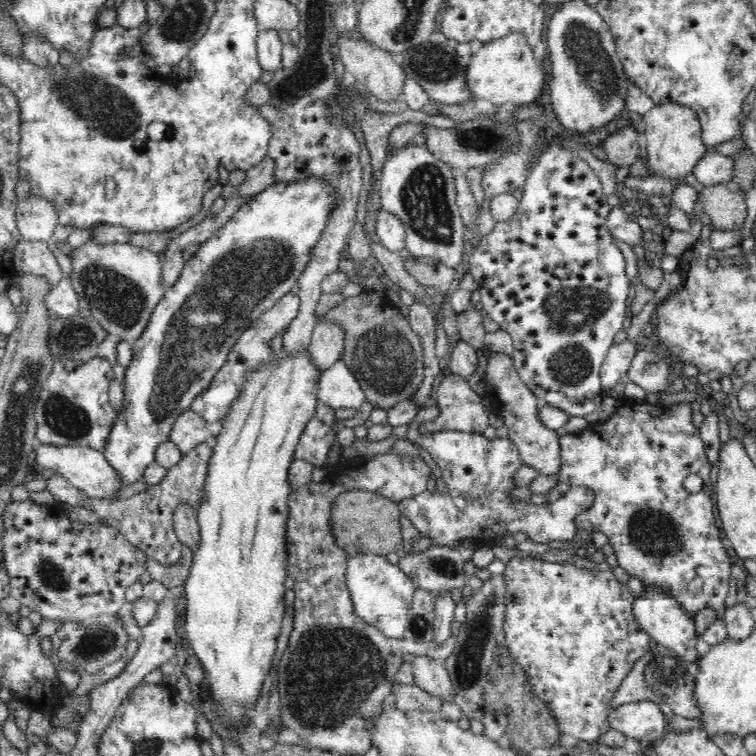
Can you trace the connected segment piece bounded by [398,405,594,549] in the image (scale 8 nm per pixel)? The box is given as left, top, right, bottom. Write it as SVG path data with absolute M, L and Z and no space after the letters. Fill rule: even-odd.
M438 405L421 407L412 422L408 423L407 438L418 447L424 447L431 455L432 460L442 470L442 480L446 486L446 492L429 491L416 494L414 497L398 502L400 511L404 517L408 517L414 526L430 538L434 546L459 546L462 543L470 543L476 548L489 547L500 538L514 536L518 532L523 532L529 539L540 544L548 544L550 540L570 541L578 532L575 518L586 507L592 506L594 493L585 487L573 488L563 498L558 498L554 502L534 504L526 500L514 500L512 490L518 488L514 482L516 472L525 464L521 458L521 451L517 444L510 438L486 438L482 433L466 432L462 430L434 430L428 434L420 432L420 426L426 422L432 422L440 416Z

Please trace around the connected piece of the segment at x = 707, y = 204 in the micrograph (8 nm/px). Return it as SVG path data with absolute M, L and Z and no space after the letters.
M736 181L704 186L699 192L699 202L706 221L711 222L715 230L738 230L748 218L746 193L742 193Z

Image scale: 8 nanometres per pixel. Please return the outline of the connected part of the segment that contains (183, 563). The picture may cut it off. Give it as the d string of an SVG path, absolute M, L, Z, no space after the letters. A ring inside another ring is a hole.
M182 544L182 558L174 566L163 566L154 558L147 558L146 571L148 571L153 580L164 584L170 589L177 586L184 586L190 575L192 567L193 551L190 546Z

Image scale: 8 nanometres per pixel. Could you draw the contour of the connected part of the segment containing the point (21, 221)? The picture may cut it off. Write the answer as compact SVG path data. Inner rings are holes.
M31 194L20 200L16 213L22 239L50 240L56 226L59 225L59 215L54 203L42 197L42 195Z

